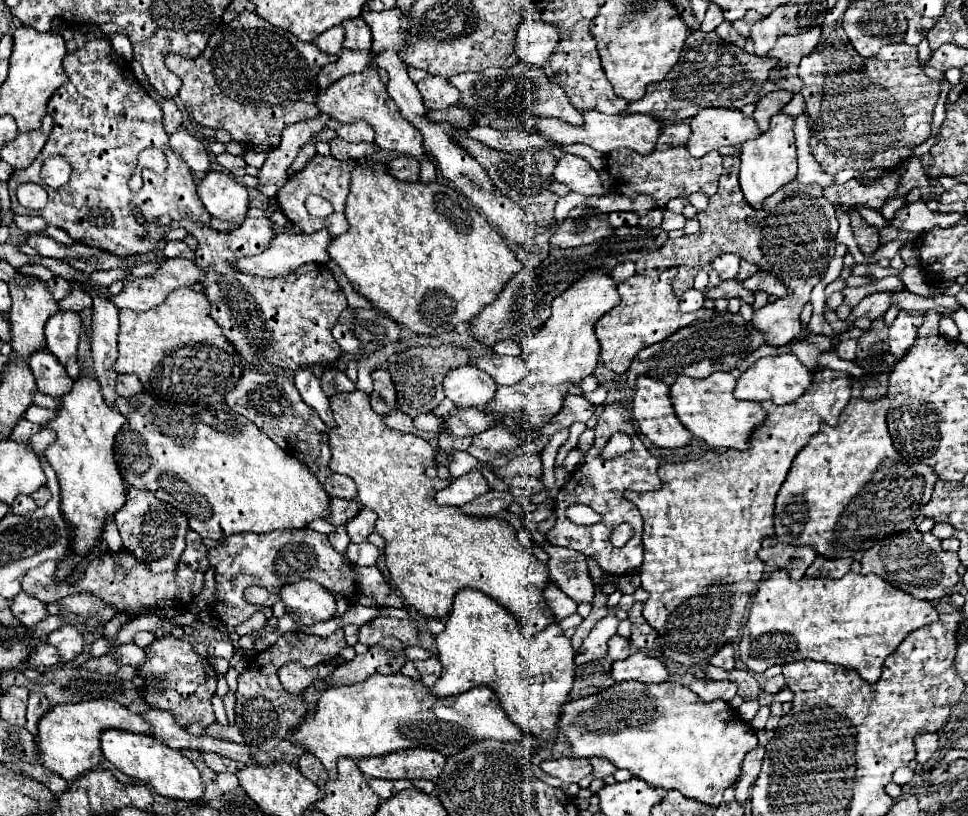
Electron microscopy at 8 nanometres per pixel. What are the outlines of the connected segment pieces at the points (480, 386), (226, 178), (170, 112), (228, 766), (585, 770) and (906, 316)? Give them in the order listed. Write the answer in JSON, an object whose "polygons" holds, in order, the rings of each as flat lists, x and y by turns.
{"polygons":[[[461,366,445,374,443,390,445,398,449,398,457,408,485,408,493,398,497,384,483,370]],[[209,170,209,174,197,182,197,194,213,218,233,224,241,224,245,220,249,194,231,172]],[[159,98,159,104,161,104,161,110,163,110,163,126,167,130,167,134,173,134,181,122,183,122,183,114,181,110,177,108,177,104,169,98]],[[203,752,201,754,203,756,203,762,211,768,211,770,215,770,215,772,237,772,239,770,239,764,235,762,235,760,229,760,229,758,225,758,225,756,219,756,219,754,215,754,215,752]],[[563,757,558,760,545,760,539,766,549,776,559,778,564,783,579,783,591,772,589,760,577,760,577,758]],[[901,312,889,327,889,350,897,360,901,360,915,344,917,330,923,324,923,318,925,314,921,312]]]}

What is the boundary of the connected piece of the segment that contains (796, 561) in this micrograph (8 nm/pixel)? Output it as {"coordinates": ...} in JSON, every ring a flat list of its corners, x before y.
{"coordinates":[[775,536,763,538,763,548,759,550,759,558,771,568,787,568,793,580,801,580,805,570,815,560,815,550,811,546,789,546,779,542]]}

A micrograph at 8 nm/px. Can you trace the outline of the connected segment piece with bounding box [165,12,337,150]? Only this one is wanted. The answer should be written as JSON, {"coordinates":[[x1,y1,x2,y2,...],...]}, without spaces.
{"coordinates":[[241,12,235,20,231,20,229,24,221,24,213,32,203,54,189,60,177,54,167,54,165,64,173,74,183,80,179,98,183,100,183,104,189,104,191,116,197,124,215,130,227,130,235,142,247,144,251,148,259,146,271,150,279,146,281,132,285,126,295,124,299,120,307,120,311,116,319,116,319,110,315,106,315,96,319,92,317,72,325,64,335,60,337,56,323,54,313,42,301,42,287,30,283,38,283,32,267,20,259,18,259,14]]}

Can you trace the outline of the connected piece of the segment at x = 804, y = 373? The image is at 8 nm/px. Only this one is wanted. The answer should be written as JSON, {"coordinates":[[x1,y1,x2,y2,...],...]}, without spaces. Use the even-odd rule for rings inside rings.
{"coordinates":[[779,354,779,356,759,358,751,368,747,368,737,380,735,398,753,400,753,402,771,400,775,404,791,404,799,400,803,392,807,392,807,386,811,386,811,370,807,370,807,366,803,366,795,358,795,354]]}

